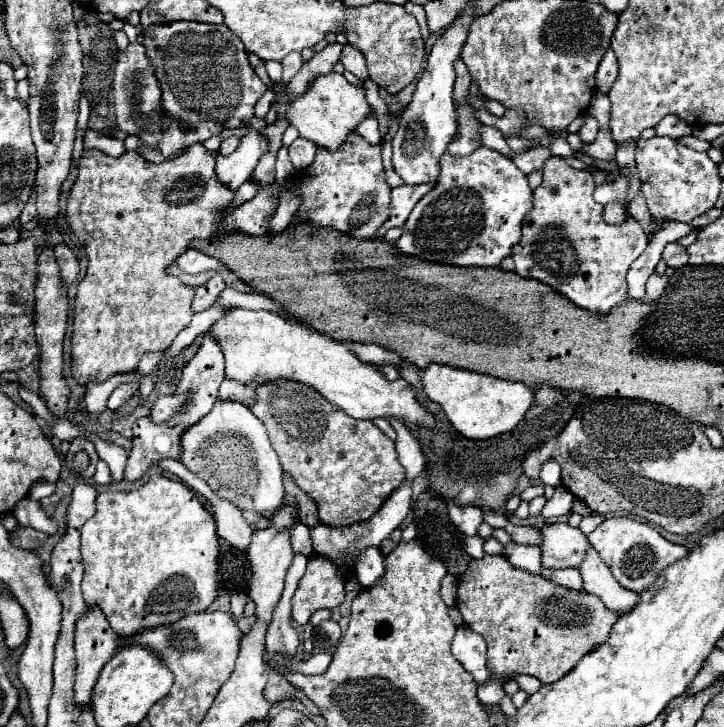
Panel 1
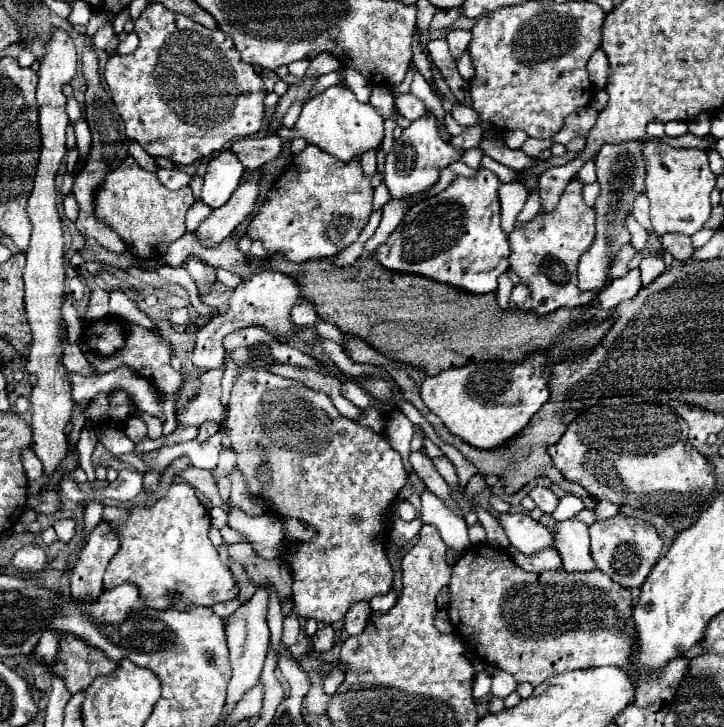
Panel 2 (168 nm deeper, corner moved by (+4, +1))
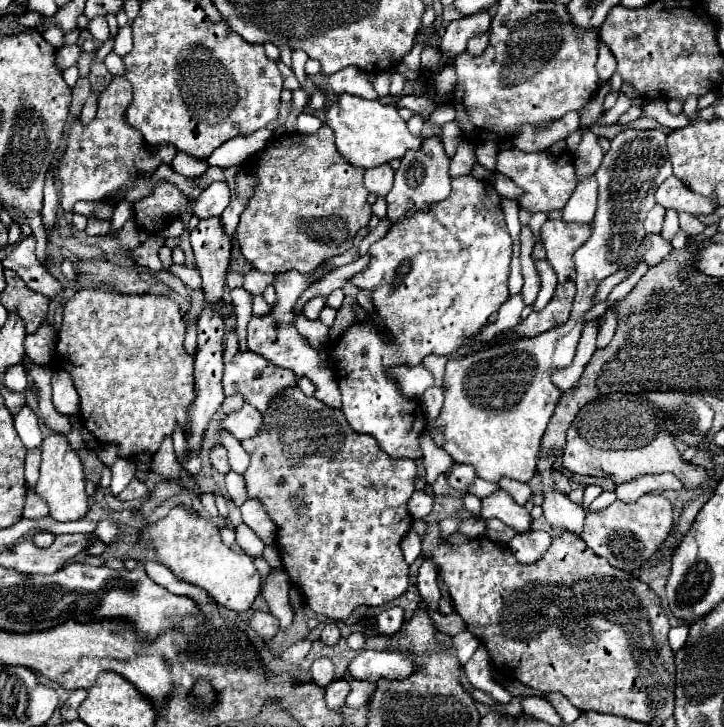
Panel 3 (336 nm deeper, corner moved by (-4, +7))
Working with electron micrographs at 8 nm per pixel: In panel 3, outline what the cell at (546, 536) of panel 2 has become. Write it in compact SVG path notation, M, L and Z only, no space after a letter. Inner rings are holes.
M498 490L498 492L482 498L480 516L482 516L482 520L498 518L518 532L530 532L530 524L532 524L528 510L524 506L516 504L514 498L504 490Z

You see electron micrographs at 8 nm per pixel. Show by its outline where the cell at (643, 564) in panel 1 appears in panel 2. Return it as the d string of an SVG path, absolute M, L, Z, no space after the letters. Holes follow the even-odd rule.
M614 516L602 522L596 522L590 526L590 540L592 540L592 558L604 574L608 574L614 582L618 582L624 588L640 588L644 580L648 578L650 570L662 556L664 542L658 536L656 528L642 520L632 516Z

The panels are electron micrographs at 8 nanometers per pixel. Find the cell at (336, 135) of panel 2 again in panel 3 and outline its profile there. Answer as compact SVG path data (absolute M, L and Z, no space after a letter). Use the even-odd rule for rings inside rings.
M342 94L340 96L340 106L328 106L326 108L326 124L332 126L334 134L336 134L336 148L338 152L354 166L360 168L374 168L374 166L382 166L388 164L390 160L402 158L408 150L420 150L422 148L422 138L410 134L406 122L400 118L398 108L396 106L384 106L378 100L366 100L366 98L358 98L358 96L350 96L350 94Z

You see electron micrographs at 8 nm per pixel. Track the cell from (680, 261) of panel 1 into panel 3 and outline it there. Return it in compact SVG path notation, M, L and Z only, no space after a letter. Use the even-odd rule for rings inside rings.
M682 212L682 214L680 214L680 228L682 228L688 236L696 236L696 234L700 234L700 232L704 230L704 224L702 224L696 216L692 216L692 214L688 214L688 212Z

